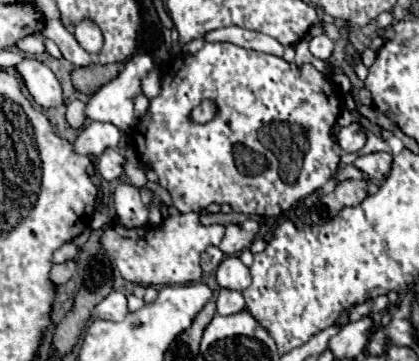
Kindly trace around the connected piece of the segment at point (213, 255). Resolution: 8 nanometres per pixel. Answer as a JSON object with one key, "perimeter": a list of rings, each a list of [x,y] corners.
{"perimeter":[[[209,246],[209,248],[205,250],[205,254],[201,256],[201,268],[203,268],[203,272],[205,272],[205,274],[213,272],[223,258],[225,258],[225,254],[223,254],[217,246]]]}

